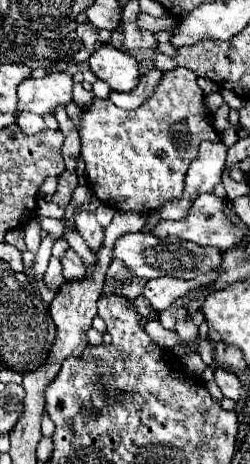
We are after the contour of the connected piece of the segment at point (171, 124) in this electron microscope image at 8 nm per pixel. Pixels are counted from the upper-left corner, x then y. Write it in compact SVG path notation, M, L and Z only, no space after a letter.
M175 68L163 72L159 86L155 86L153 96L143 102L137 110L121 110L111 100L95 98L91 106L85 108L83 120L75 122L81 136L81 154L85 158L87 176L93 186L95 196L117 210L131 210L147 214L159 210L165 202L179 198L183 194L183 178L197 156L197 148L203 140L219 140L219 135L211 125L211 114L203 102L203 90L197 86L197 76L187 68Z

